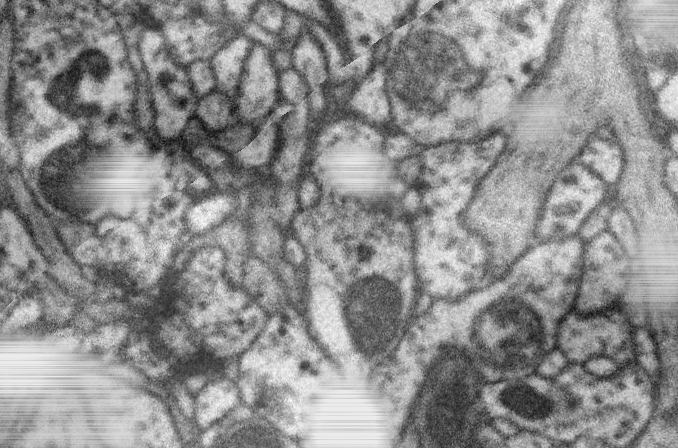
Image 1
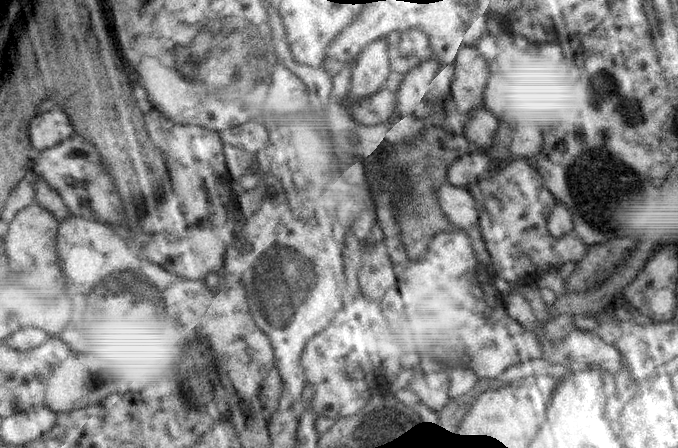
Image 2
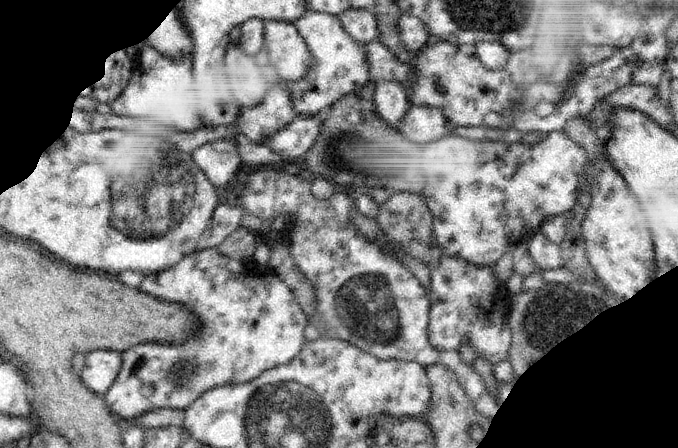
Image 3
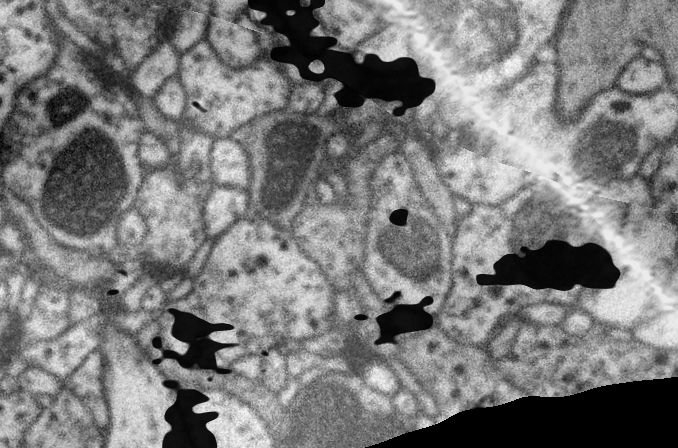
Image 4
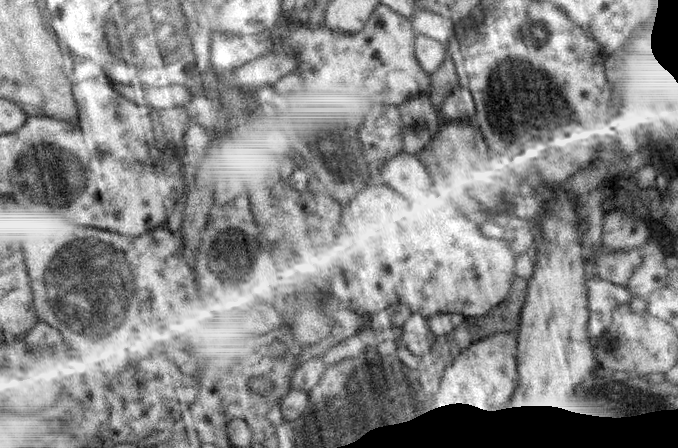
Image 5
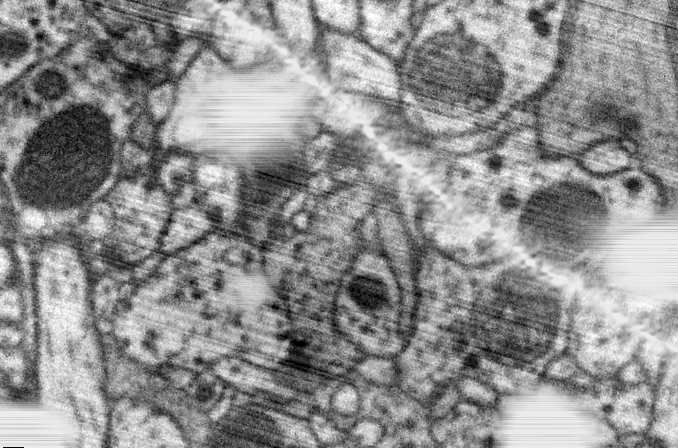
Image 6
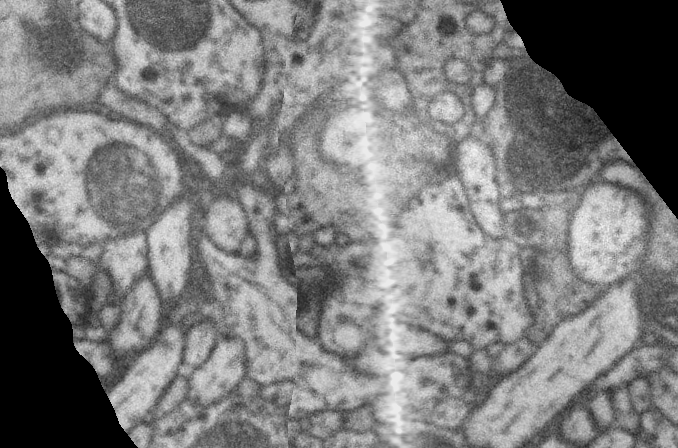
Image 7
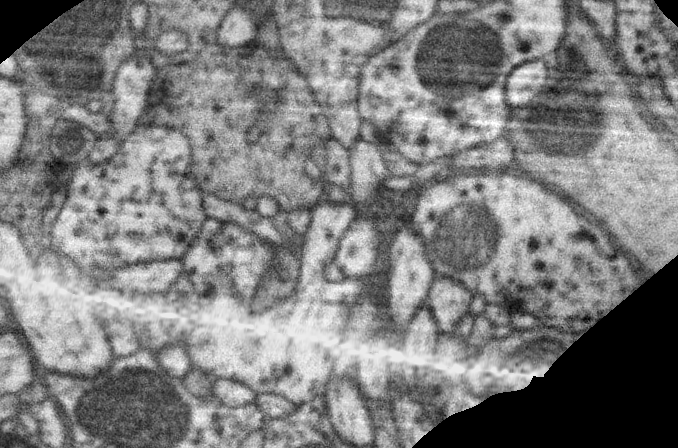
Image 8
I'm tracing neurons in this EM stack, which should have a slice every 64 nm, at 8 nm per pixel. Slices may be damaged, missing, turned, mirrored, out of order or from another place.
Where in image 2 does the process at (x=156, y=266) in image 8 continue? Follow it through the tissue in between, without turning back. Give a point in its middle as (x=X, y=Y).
(x=459, y=205)

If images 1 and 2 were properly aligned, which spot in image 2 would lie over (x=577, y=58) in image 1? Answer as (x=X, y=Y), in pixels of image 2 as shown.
(x=82, y=30)

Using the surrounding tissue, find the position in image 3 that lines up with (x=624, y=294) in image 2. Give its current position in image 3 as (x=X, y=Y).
(x=586, y=47)

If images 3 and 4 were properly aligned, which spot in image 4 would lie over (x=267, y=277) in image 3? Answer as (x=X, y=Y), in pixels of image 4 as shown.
(x=439, y=145)

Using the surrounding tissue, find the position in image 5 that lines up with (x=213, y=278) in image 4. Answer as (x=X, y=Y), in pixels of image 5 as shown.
(x=451, y=227)

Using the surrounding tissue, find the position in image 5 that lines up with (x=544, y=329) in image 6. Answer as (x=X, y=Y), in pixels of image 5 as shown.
(x=58, y=297)

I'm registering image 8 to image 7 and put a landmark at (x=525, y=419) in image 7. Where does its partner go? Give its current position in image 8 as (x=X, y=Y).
(x=46, y=329)

